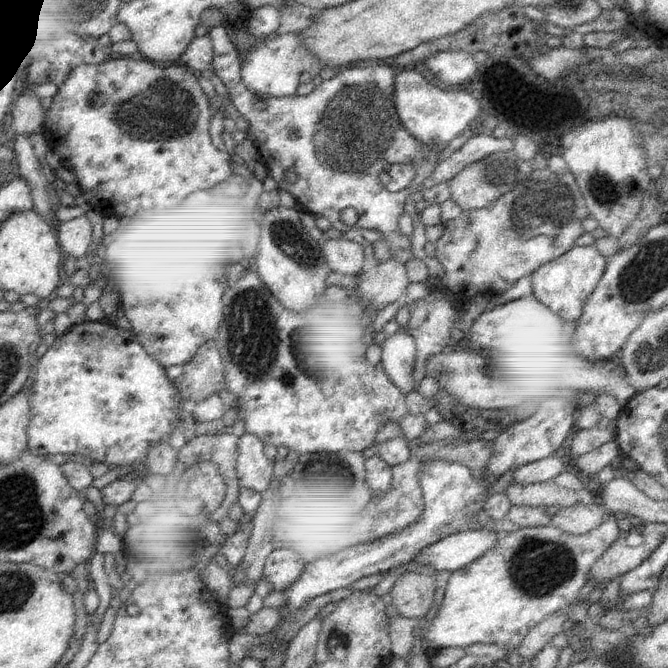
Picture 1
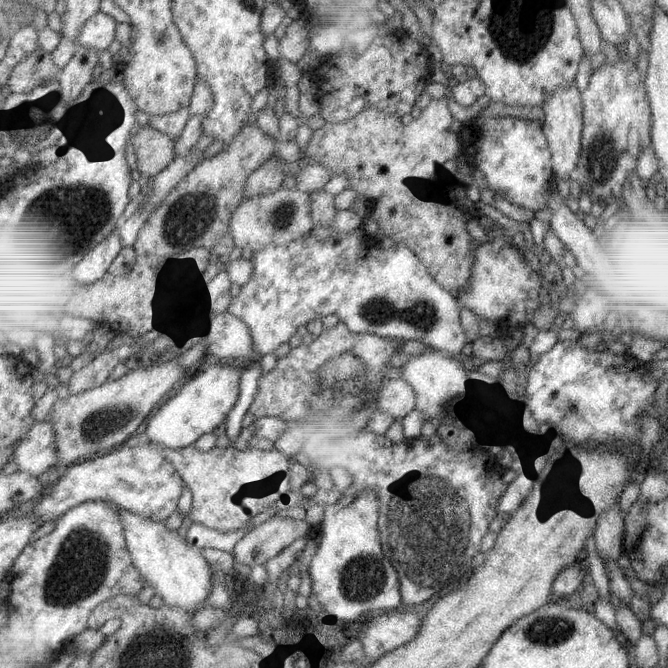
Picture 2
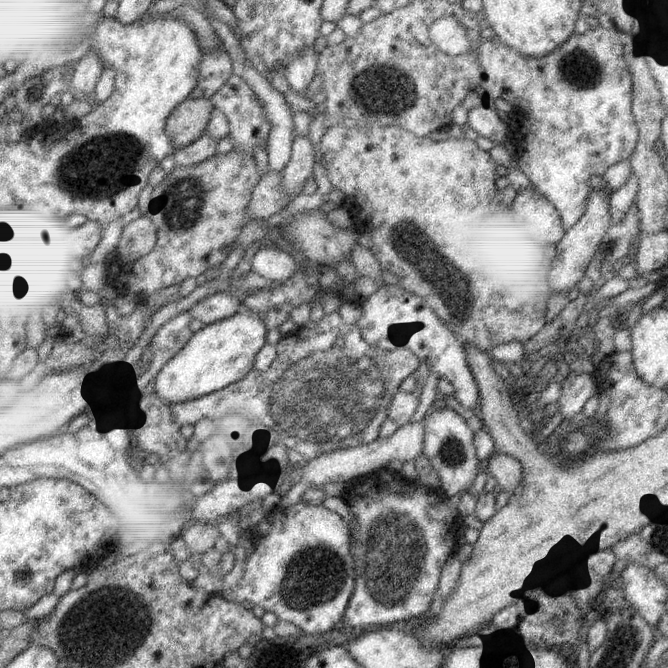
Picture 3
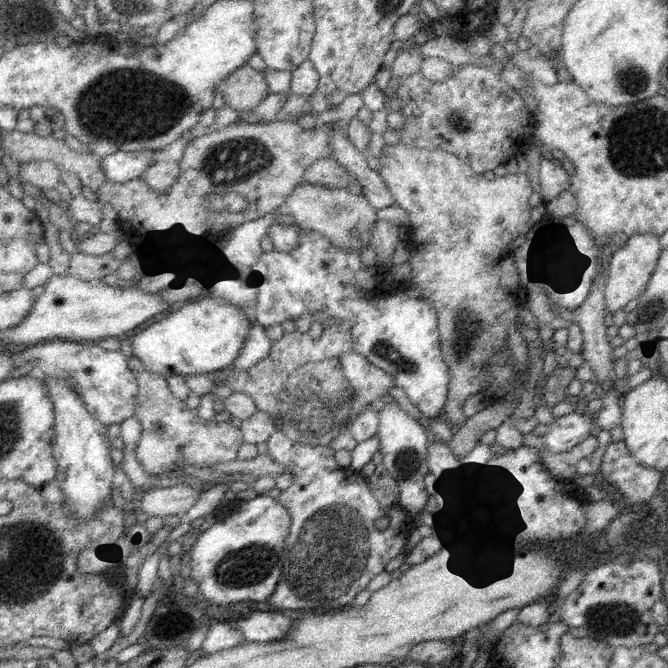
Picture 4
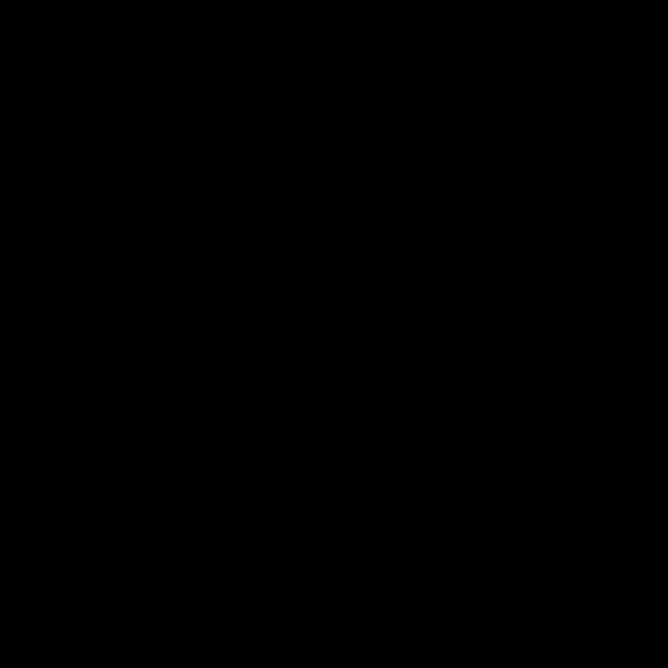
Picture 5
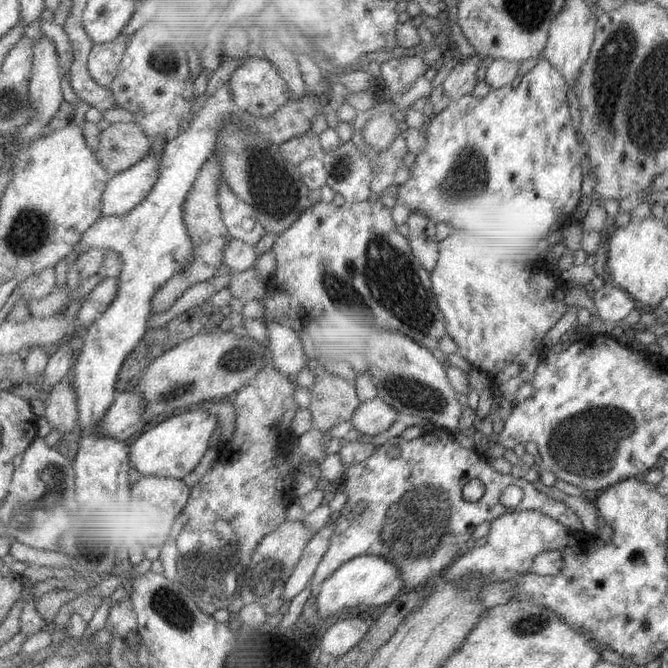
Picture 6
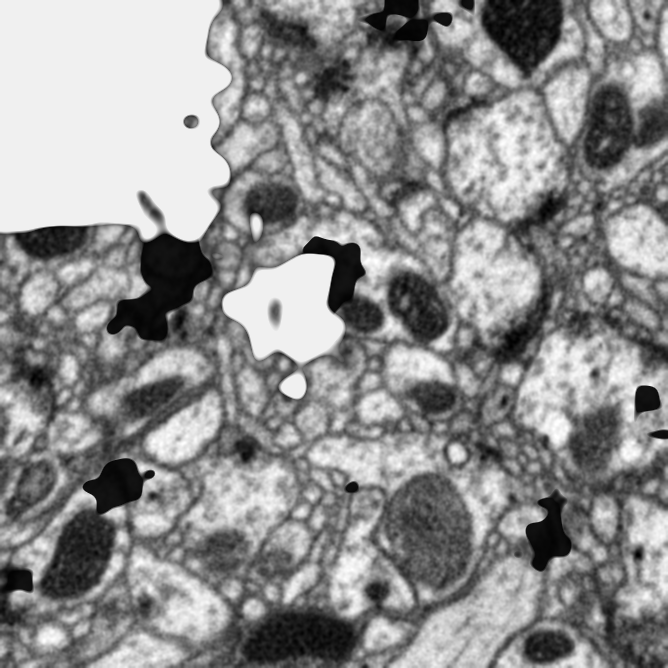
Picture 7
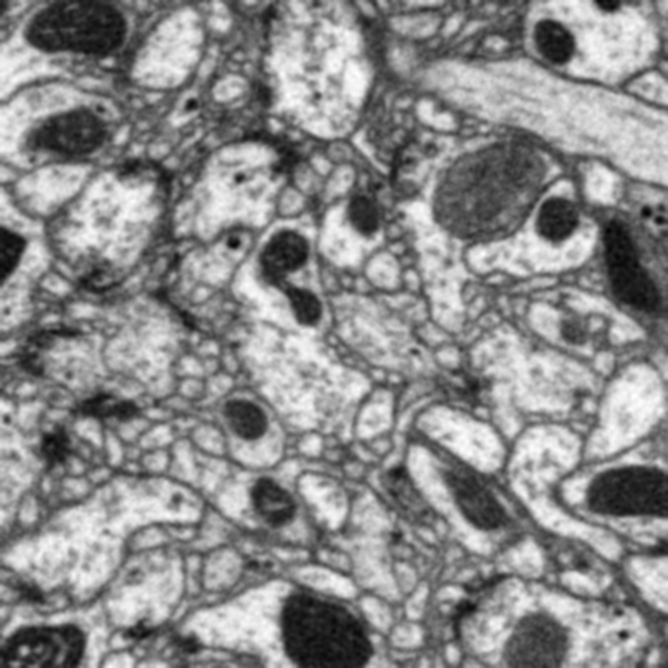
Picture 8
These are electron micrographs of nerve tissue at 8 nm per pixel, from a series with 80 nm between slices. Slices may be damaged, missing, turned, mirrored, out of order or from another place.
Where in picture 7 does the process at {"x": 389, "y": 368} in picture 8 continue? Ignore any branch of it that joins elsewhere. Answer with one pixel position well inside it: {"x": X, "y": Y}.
{"x": 331, "y": 366}

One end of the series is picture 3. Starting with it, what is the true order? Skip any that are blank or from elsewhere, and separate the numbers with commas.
3, 4, 2, 8, 7, 1, 6

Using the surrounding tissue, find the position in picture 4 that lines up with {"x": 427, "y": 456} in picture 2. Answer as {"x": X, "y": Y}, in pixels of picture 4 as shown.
{"x": 358, "y": 486}

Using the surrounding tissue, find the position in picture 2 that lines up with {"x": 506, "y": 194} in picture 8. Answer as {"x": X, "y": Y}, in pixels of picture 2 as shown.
{"x": 412, "y": 543}

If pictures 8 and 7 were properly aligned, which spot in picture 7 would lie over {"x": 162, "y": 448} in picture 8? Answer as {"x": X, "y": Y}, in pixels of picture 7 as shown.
{"x": 267, "y": 123}

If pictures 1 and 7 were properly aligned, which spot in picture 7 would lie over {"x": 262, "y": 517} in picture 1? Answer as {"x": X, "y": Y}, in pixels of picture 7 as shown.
{"x": 298, "y": 136}

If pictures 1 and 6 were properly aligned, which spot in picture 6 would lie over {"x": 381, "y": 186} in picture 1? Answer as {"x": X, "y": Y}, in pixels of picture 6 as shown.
{"x": 371, "y": 495}

